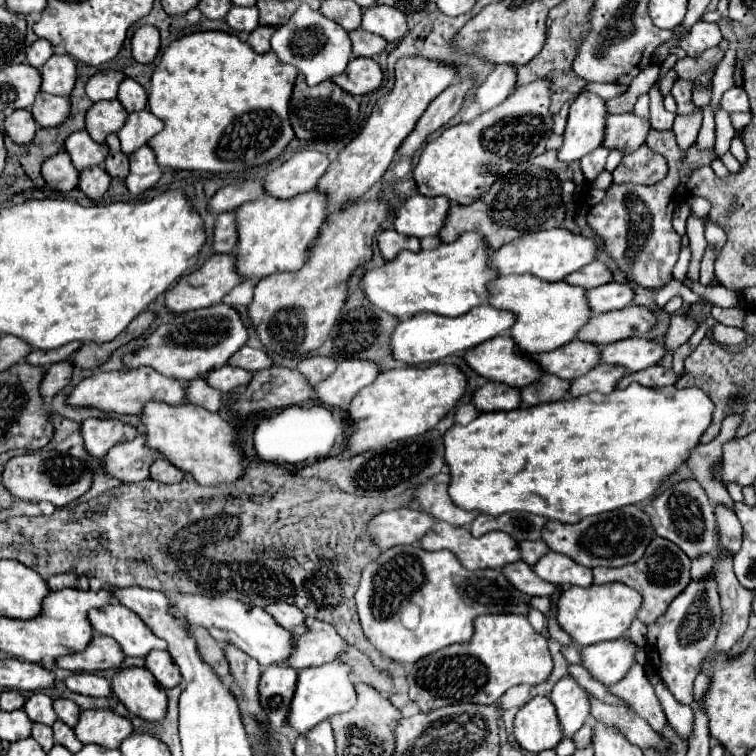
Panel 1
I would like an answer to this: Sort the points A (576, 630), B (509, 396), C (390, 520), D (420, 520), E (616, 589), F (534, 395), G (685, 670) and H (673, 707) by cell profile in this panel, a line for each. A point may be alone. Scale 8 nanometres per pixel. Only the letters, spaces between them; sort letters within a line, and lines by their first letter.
A E
B
C D
F
G
H

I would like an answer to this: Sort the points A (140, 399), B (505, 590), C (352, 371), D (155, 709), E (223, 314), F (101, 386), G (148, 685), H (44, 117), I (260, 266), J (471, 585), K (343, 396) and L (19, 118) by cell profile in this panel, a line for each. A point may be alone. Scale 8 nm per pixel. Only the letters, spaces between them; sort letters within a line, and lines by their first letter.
A F
B J
C K
D G
E
H
I
L

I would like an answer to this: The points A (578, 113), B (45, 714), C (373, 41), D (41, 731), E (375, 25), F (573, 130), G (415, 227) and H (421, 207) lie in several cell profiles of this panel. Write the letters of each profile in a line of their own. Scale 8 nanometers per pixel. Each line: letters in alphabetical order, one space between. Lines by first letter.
A F
B
C
D
E
G H

